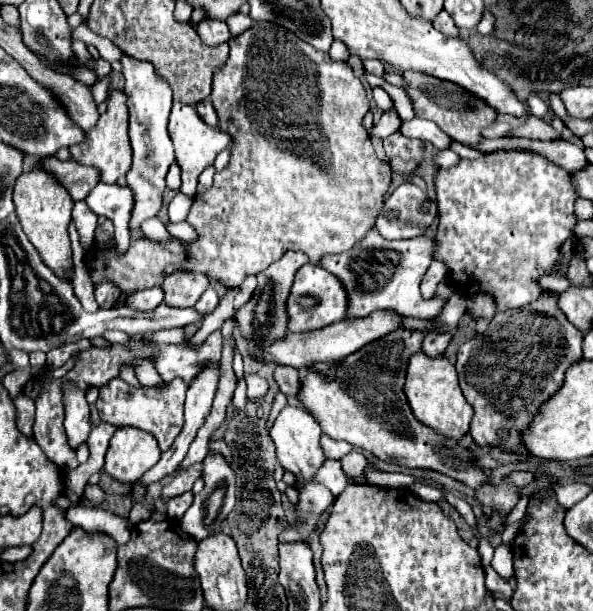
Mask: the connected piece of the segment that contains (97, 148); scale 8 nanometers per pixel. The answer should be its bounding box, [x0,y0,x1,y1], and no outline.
[69,90,131,184]

